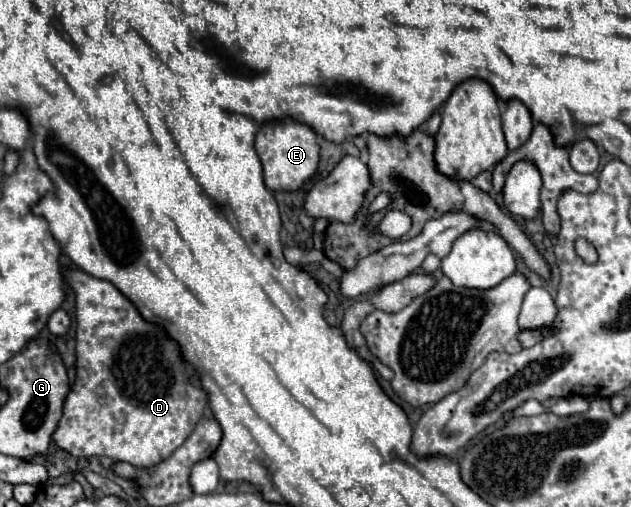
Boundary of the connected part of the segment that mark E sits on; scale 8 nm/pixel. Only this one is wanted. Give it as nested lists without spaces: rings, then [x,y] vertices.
[[[284,119],[286,123],[268,123],[262,125],[262,129],[256,135],[256,151],[262,161],[264,169],[264,183],[270,191],[296,191],[302,187],[306,179],[310,179],[318,167],[318,145],[316,145],[316,133],[302,123],[292,123],[292,119]]]

